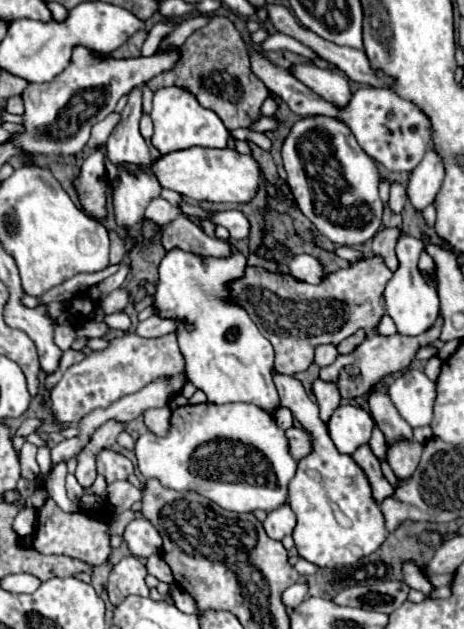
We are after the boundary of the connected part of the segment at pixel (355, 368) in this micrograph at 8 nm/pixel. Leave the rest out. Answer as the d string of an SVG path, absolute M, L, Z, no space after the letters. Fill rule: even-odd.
M439 315L437 321L433 323L433 327L429 327L425 333L421 333L417 337L409 337L409 335L401 335L401 333L385 337L385 335L379 335L379 333L371 333L355 351L351 351L347 355L337 355L333 365L321 369L319 377L325 379L325 381L335 381L339 385L341 397L345 397L345 399L365 395L385 375L405 371L409 367L409 363L413 361L419 347L427 347L427 345L431 345L439 339L441 327L443 327L443 317Z

